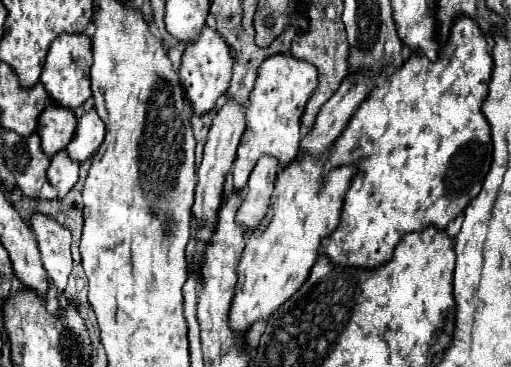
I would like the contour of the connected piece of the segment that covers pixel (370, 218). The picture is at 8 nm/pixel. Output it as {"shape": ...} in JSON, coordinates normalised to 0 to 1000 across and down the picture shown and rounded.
{"shape":[[[898,52],[898,63],[890,63],[890,74],[883,79],[879,112],[859,134],[859,161],[855,166],[836,166],[836,155],[824,150],[804,150],[800,166],[793,166],[781,188],[773,188],[750,226],[734,232],[718,270],[703,286],[703,302],[695,302],[695,313],[687,313],[675,357],[659,373],[659,384],[648,401],[648,422],[640,439],[640,460],[656,460],[663,450],[691,450],[699,460],[699,471],[687,488],[687,504],[675,526],[675,553],[667,564],[667,602],[659,613],[659,624],[648,635],[644,651],[632,657],[628,689],[648,706],[648,717],[663,722],[663,728],[718,728],[718,733],[734,733],[750,717],[757,717],[765,706],[765,689],[777,668],[777,657],[808,629],[828,629],[836,619],[855,619],[855,624],[871,624],[894,586],[902,586],[910,575],[910,564],[933,537],[933,526],[941,520],[945,488],[957,466],[961,450],[961,422],[965,422],[965,401],[961,401],[961,351],[953,324],[941,308],[941,281],[953,264],[953,226],[965,193],[965,161],[953,139],[953,106],[945,106],[945,95],[937,95],[937,74],[930,74],[930,63],[922,63],[922,52]]]}

